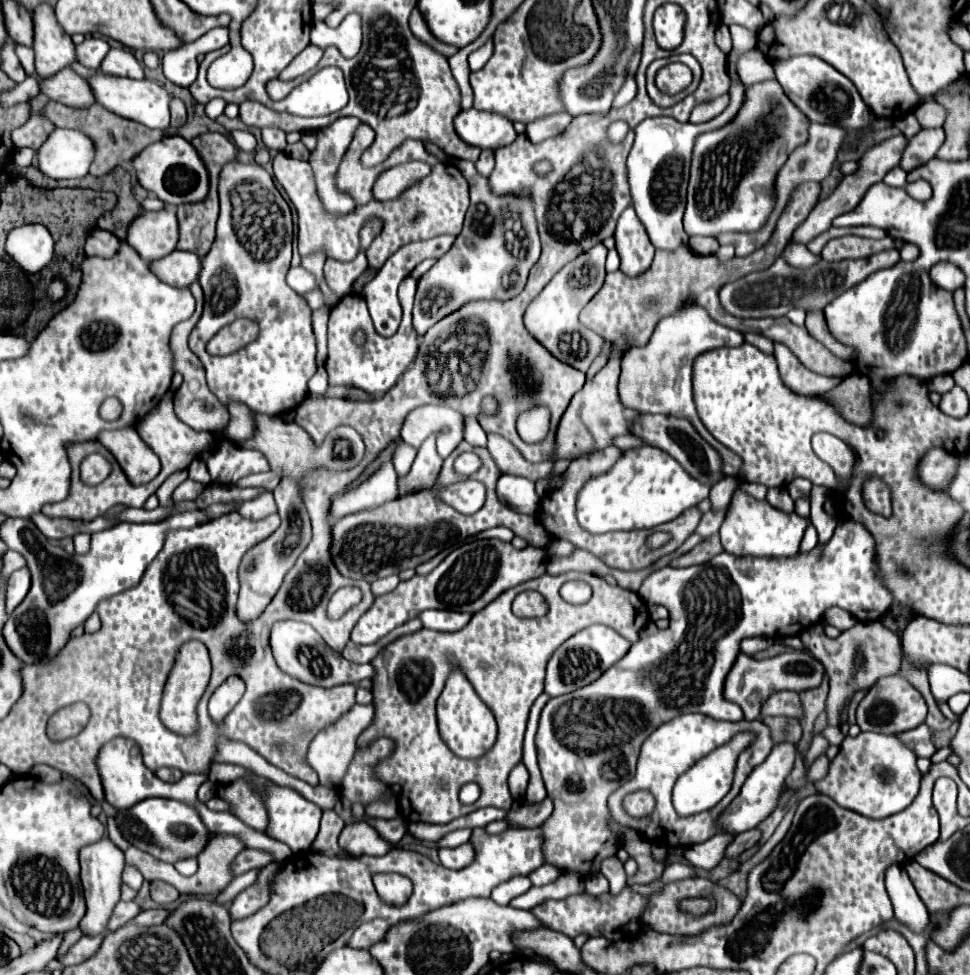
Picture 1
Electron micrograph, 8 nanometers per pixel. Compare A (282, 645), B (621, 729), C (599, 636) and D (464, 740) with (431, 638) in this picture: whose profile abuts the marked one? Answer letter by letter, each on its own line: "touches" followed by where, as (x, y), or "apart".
A: touches (374, 669)
B: touches (639, 633)
C: touches (584, 629)
D: touches (481, 701)

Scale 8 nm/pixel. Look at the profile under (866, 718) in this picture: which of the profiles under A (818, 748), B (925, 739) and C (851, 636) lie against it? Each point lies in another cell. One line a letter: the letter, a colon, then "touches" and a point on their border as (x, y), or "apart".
A: apart
B: touches (910, 729)
C: touches (880, 677)

